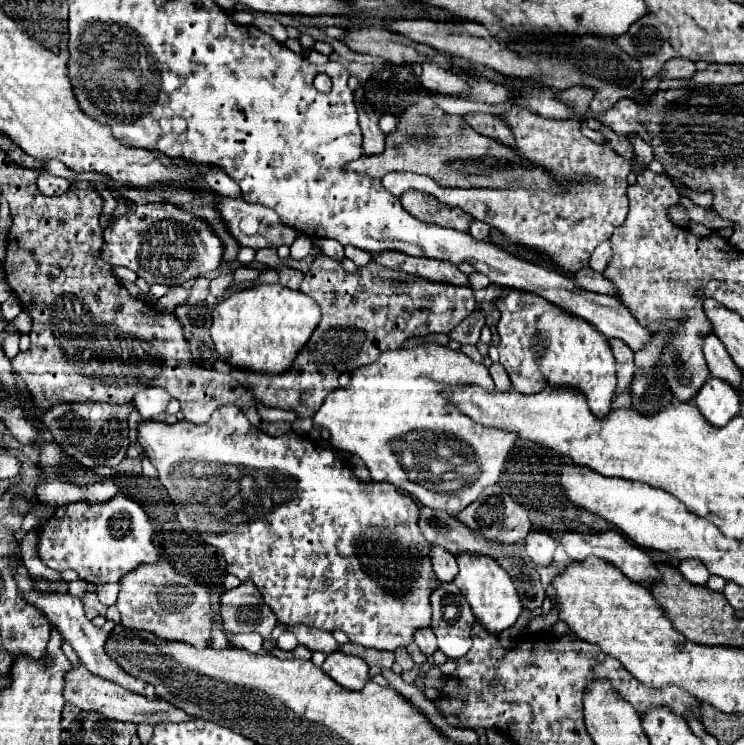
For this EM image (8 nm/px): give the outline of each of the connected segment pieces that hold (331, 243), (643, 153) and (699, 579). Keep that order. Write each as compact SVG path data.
M313 237L313 245L319 247L331 259L337 259L337 261L343 259L343 245L339 241L335 241L335 239L315 239Z
M639 135L635 137L629 137L629 141L631 141L631 145L633 145L633 153L635 153L635 159L639 161L639 169L643 169L651 159L653 159L653 151L651 151L651 147L643 141L643 139L639 139Z
M683 559L679 563L679 571L683 573L683 577L687 581L697 583L697 585L705 585L707 583L707 577L709 577L707 567L699 559Z

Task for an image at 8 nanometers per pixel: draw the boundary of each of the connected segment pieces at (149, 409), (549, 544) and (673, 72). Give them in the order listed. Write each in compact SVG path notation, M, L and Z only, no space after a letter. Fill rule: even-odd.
M147 387L139 391L133 399L133 405L141 413L141 419L155 419L161 413L165 413L165 407L169 403L171 395L161 387Z
M531 531L527 535L527 557L535 563L535 565L551 565L553 561L553 551L557 547L557 541L551 539L547 532L543 531Z
M669 59L657 73L661 79L691 79L695 75L695 63L689 59Z

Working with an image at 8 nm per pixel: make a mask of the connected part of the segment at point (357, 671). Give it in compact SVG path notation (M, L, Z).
M343 651L327 653L327 659L323 661L321 669L333 681L337 681L341 687L347 687L347 689L363 689L363 683L369 679L367 675L369 665L361 657L347 655Z

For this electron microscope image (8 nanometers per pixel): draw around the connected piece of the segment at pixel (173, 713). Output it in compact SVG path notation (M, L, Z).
M73 667L71 671L67 671L65 675L65 701L81 707L81 709L87 709L87 711L99 711L103 713L105 717L109 719L117 719L117 721L131 721L131 723L161 723L161 721L173 721L173 723L181 723L181 721L193 721L195 717L187 715L183 709L179 707L173 707L171 703L167 703L165 699L161 697L155 697L155 699L147 699L145 695L139 695L139 693L131 693L131 691L125 691L121 685L117 685L115 681L109 681L109 679L103 679L103 677L97 677L93 675L91 671L87 671L87 667Z

